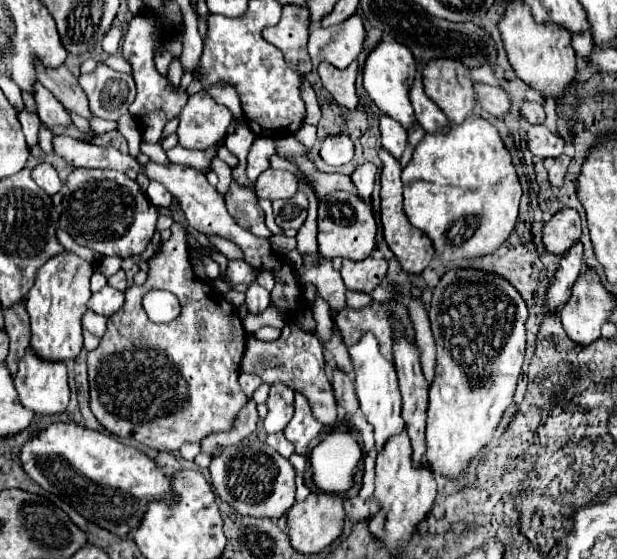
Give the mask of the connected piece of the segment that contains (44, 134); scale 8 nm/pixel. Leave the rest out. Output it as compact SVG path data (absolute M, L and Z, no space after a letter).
M41 124L41 126L39 126L39 148L41 148L45 154L51 154L51 152L53 152L51 140L53 140L53 132L51 132L49 128L45 128L45 124Z

